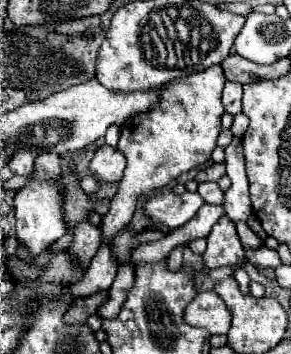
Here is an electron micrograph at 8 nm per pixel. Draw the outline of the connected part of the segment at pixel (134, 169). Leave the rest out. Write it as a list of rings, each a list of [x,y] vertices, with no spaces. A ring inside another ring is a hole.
[[[208,67],[206,71],[194,73],[186,79],[174,79],[162,85],[162,101],[154,111],[146,111],[146,115],[134,115],[122,125],[118,149],[126,155],[128,165],[124,169],[124,177],[120,181],[118,195],[110,201],[108,213],[102,217],[102,243],[108,243],[112,235],[116,235],[122,227],[126,227],[136,211],[136,201],[142,195],[150,195],[156,189],[166,187],[178,175],[204,165],[220,135],[220,117],[224,113],[222,107],[222,89],[224,89],[224,73],[222,67]]]

